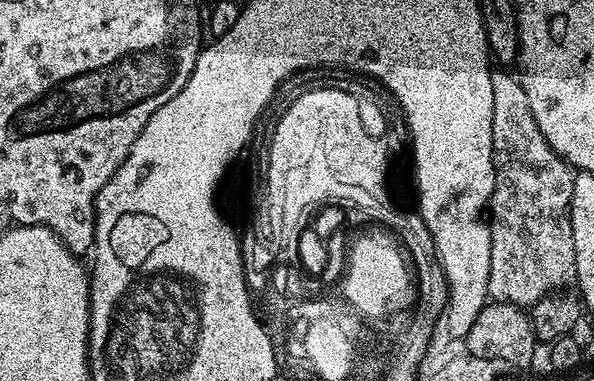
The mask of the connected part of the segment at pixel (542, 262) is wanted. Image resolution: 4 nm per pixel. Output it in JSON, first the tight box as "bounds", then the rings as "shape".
{"bounds":[489,69,576,308],"shape":[[[508,69],[492,72],[492,156],[496,188],[490,204],[489,296],[497,303],[531,308],[542,297],[567,288],[576,277],[570,208],[574,171],[542,137],[519,78]]]}

